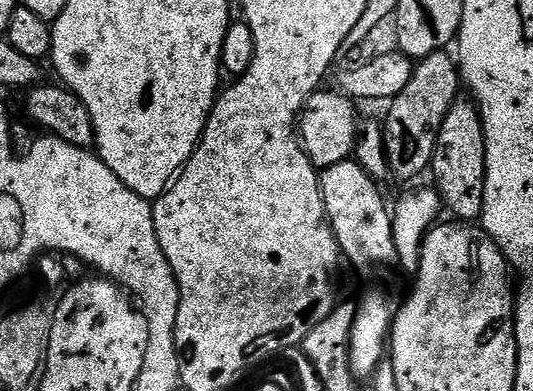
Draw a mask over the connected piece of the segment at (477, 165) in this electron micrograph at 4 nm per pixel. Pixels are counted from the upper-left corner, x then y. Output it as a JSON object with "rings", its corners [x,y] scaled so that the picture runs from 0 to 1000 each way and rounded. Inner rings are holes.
{"rings":[[[863,251],[835,292],[835,312],[824,335],[807,437],[816,440],[814,478],[824,494],[829,529],[848,542],[848,555],[869,568],[891,568],[906,550],[910,506],[910,343],[906,299],[884,251]]]}

